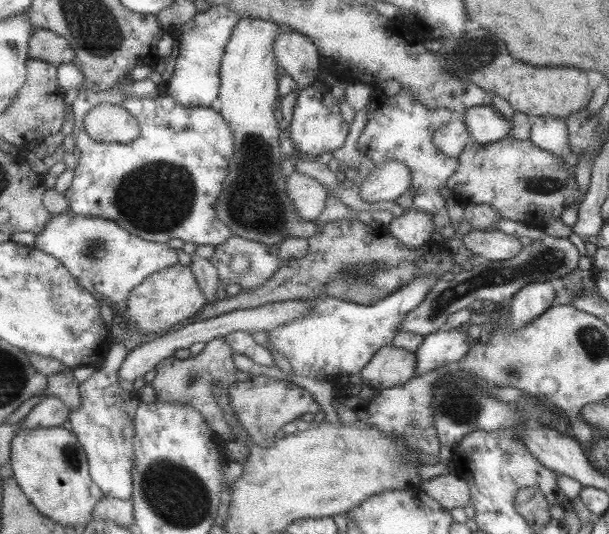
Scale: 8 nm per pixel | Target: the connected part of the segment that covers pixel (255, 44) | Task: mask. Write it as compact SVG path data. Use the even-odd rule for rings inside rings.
M243 17L235 23L225 43L219 63L221 108L217 110L231 129L233 156L221 181L221 192L213 204L217 219L229 227L232 235L275 248L291 237L307 240L317 231L315 221L303 220L297 214L285 190L286 178L280 175L284 156L279 151L279 122L273 115L280 99L277 83L281 71L273 53L277 34L276 23Z

